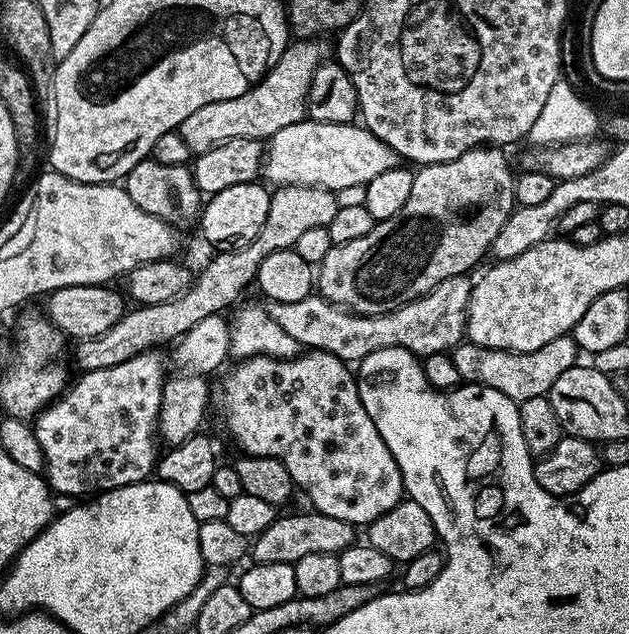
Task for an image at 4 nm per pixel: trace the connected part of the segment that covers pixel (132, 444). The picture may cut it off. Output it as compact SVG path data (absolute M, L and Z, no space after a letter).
M158 350L142 351L140 355L129 357L129 361L121 361L121 365L113 365L113 369L93 369L92 371L82 372L79 380L72 382L67 390L55 400L51 406L39 412L33 420L37 445L41 445L43 454L43 471L47 480L47 486L51 488L56 496L59 495L83 495L79 497L94 497L105 491L112 491L125 485L134 483L146 483L152 478L153 472L157 467L157 432L159 430L159 410L161 409L163 381L165 372L163 372L163 359L159 356Z

